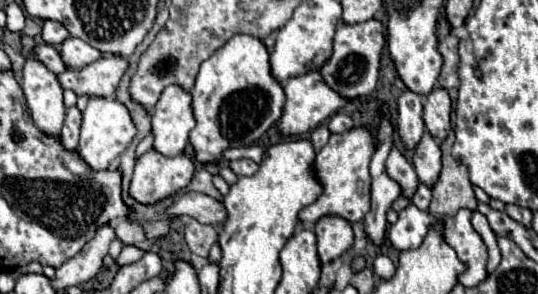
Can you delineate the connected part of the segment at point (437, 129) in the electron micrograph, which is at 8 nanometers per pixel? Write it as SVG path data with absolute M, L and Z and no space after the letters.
M434 88L428 96L424 96L422 118L430 136L438 140L444 140L448 136L448 132L452 130L450 112L452 112L452 102L446 90Z

